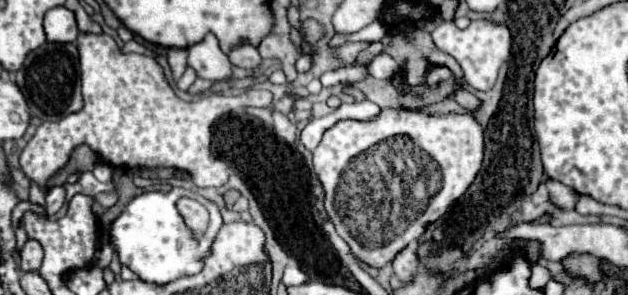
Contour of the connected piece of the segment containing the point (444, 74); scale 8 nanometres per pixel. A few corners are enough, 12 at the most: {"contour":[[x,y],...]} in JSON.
{"contour":[[431,68],[427,84],[437,84],[451,78],[447,68]]}

